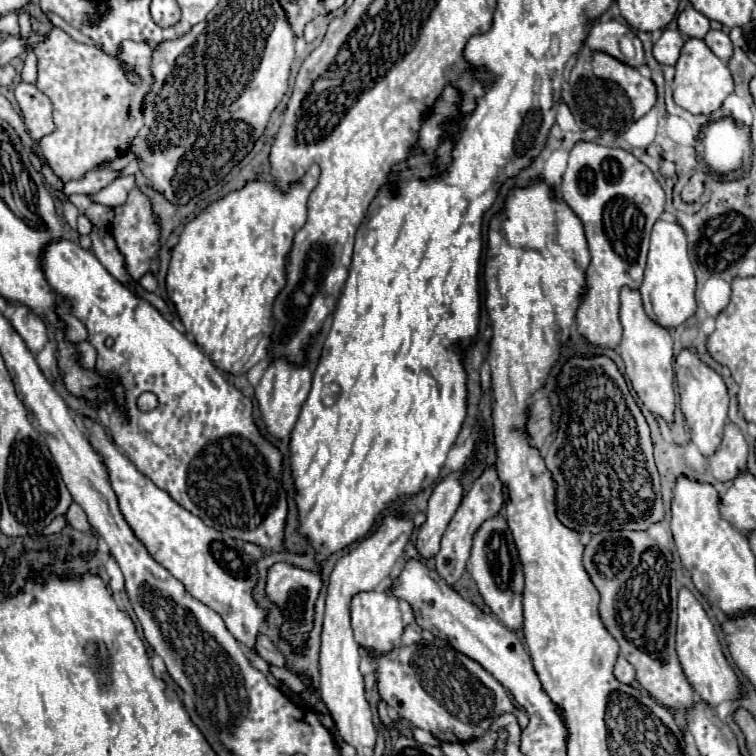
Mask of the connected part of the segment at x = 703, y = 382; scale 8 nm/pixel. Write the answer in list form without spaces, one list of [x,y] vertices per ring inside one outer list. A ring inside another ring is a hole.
[[[682,349],[674,363],[676,383],[680,393],[680,409],[684,413],[686,429],[690,431],[692,443],[700,449],[702,455],[710,457],[722,441],[722,431],[728,421],[728,391],[722,377],[708,367],[692,349]]]

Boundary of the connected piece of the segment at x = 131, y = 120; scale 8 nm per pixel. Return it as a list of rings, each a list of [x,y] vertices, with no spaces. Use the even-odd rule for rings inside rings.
[[[54,27],[44,37],[44,43],[38,43],[34,47],[34,51],[38,57],[38,89],[50,97],[52,107],[54,107],[54,125],[56,125],[56,129],[50,135],[44,135],[38,141],[40,153],[62,181],[82,179],[98,163],[120,157],[120,153],[124,149],[128,149],[130,141],[136,137],[136,133],[144,125],[142,123],[142,105],[144,105],[146,93],[150,91],[150,85],[152,85],[152,73],[150,73],[152,47],[148,43],[124,41],[120,47],[120,53],[116,57],[112,57],[96,45],[76,43],[62,29]],[[122,63],[136,69],[136,75],[140,77],[138,83],[128,81],[128,77],[122,69]]]

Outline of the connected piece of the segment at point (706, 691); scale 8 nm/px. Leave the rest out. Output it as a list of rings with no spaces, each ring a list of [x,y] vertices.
[[[682,587],[678,593],[677,613],[676,653],[686,673],[686,679],[690,681],[694,691],[712,707],[716,707],[722,701],[738,699],[742,695],[742,687],[722,653],[714,625],[708,619],[700,601],[686,587]]]

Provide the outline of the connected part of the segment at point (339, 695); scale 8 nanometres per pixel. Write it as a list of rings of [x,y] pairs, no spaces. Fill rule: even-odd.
[[[388,515],[384,525],[370,537],[358,543],[356,549],[338,559],[328,585],[324,629],[322,629],[322,647],[320,647],[320,697],[336,723],[338,735],[354,745],[356,753],[362,753],[364,747],[374,749],[376,729],[372,723],[372,711],[364,697],[364,677],[358,669],[360,647],[352,637],[350,627],[350,601],[356,593],[362,591],[386,591],[403,569],[402,551],[412,535],[412,521],[408,517],[394,519]]]

